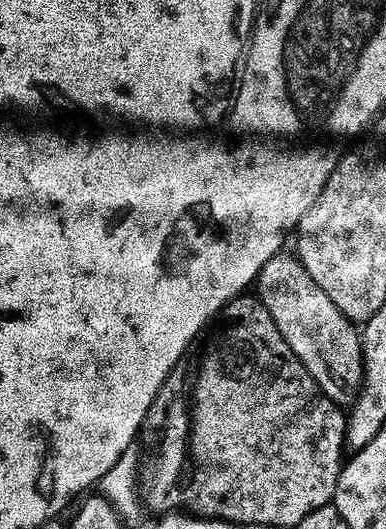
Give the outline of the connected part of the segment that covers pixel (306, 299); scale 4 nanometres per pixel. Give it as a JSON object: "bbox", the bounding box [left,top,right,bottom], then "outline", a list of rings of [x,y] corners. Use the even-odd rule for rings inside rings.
{"bbox":[254,264,364,405],"outline":[[[301,264],[296,267],[296,272],[282,272],[280,276],[274,272],[272,278],[264,280],[262,275],[262,278],[256,278],[254,282],[262,282],[254,284],[255,295],[262,306],[266,306],[282,338],[292,347],[302,366],[306,366],[318,387],[336,404],[351,405],[364,378],[364,350],[357,325],[347,320],[338,306],[326,298],[324,291]]]}

